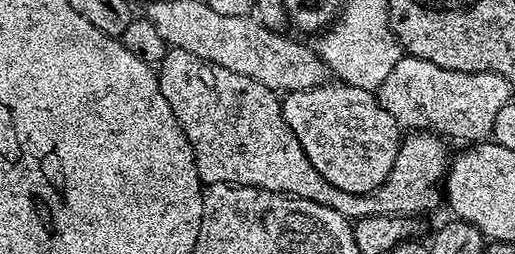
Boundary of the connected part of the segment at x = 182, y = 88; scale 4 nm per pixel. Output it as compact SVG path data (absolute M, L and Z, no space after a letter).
M177 47L164 54L158 74L162 97L170 101L170 109L174 109L174 117L178 117L178 125L182 125L194 149L201 184L234 183L238 187L277 191L326 205L326 209L334 209L334 213L342 213L350 221L371 215L420 217L423 211L432 211L442 203L438 184L445 178L450 154L449 144L435 133L405 134L394 169L384 184L368 195L355 195L330 185L310 165L310 157L306 157L298 137L294 137L294 129L286 125L281 96L266 89L266 85L258 85L258 81L250 81L242 73L230 73L222 65L202 61L202 57Z

